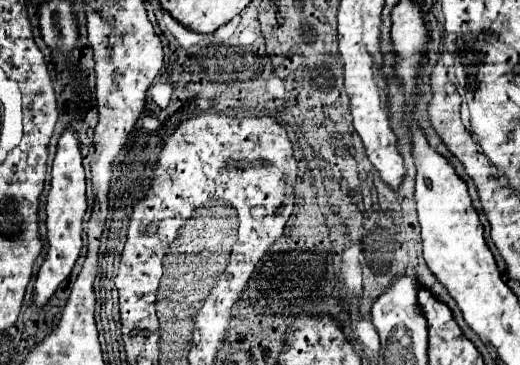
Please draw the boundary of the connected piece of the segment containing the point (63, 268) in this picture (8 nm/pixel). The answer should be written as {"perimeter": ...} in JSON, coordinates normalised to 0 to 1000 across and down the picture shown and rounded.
{"perimeter":[[[123,359],[112,386],[112,414],[100,452],[100,501],[88,540],[88,655],[92,655],[92,699],[73,742],[69,764],[69,841],[92,830],[112,781],[135,753],[158,677],[158,595],[165,584],[165,496],[158,425],[150,403],[150,381],[142,359]]]}

